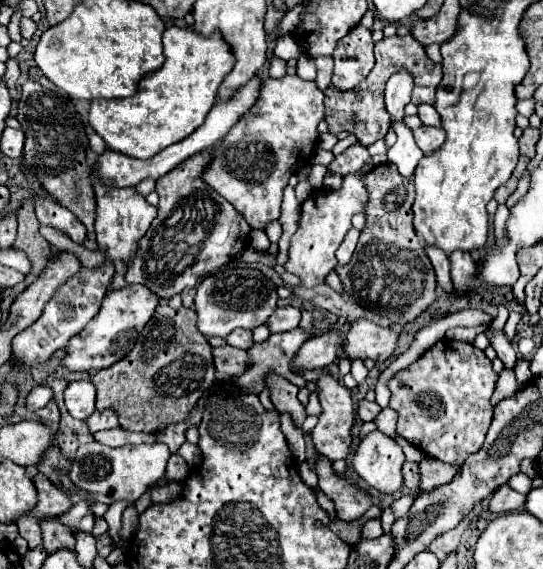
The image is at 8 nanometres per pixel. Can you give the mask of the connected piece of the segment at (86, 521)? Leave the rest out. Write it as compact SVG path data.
M80 500L66 514L60 516L60 522L64 526L68 526L72 530L72 534L76 534L76 532L90 532L94 528L94 514L90 510L90 504Z

